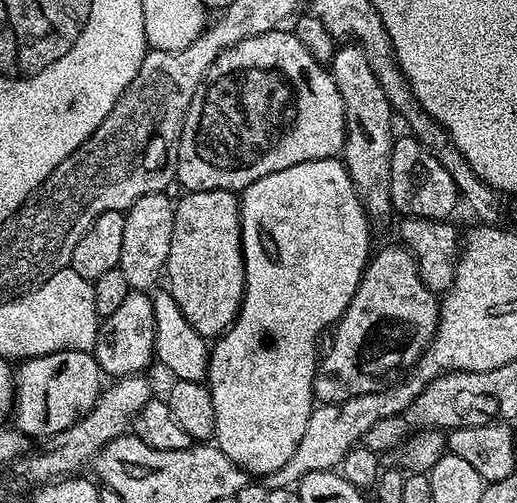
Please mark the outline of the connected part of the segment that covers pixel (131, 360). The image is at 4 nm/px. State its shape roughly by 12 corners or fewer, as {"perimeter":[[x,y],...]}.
{"perimeter":[[144,291],[104,317],[95,349],[110,377],[155,360],[157,318]]}

